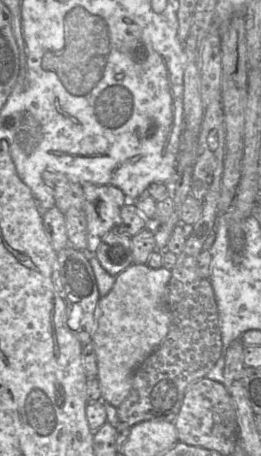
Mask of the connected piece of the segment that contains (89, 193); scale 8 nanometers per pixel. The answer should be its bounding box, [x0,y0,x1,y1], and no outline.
[81,183,127,253]

